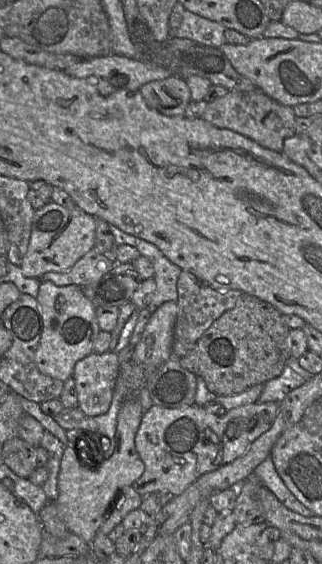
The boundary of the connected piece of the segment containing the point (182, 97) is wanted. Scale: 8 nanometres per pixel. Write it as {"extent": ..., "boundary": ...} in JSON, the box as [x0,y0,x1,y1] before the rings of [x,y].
{"extent":[139,75,191,116],"boundary":[[[177,75],[151,81],[139,89],[146,104],[166,116],[183,116],[191,101],[185,80]]]}

